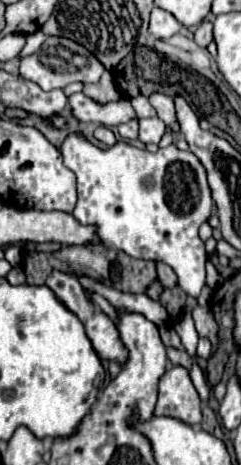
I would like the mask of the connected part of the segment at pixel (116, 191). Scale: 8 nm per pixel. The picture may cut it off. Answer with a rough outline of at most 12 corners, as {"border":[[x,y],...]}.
{"border":[[61,145],[73,217],[205,287],[213,209],[191,151]]}

